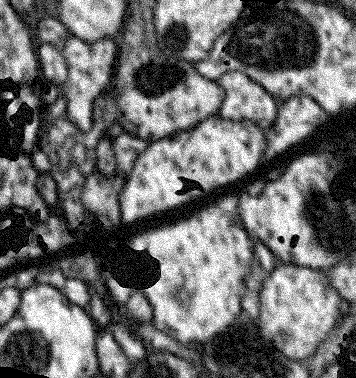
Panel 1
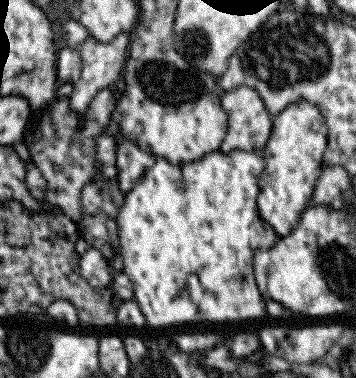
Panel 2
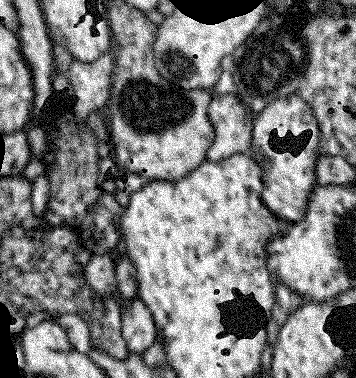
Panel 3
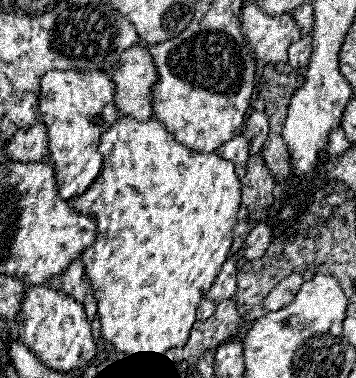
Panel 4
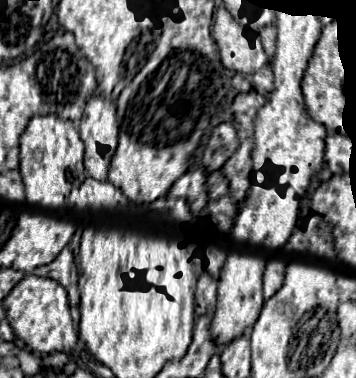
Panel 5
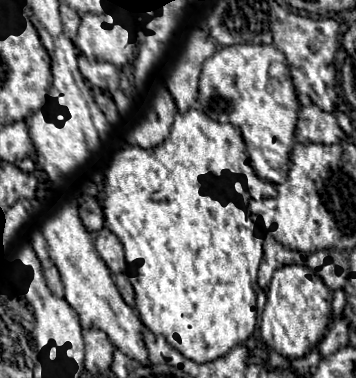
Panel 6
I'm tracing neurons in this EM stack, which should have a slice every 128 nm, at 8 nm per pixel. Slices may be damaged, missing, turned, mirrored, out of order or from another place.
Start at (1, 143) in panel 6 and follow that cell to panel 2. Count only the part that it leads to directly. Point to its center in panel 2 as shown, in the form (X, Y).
(9, 118)

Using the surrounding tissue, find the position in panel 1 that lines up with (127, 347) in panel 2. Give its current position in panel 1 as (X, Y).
(123, 347)

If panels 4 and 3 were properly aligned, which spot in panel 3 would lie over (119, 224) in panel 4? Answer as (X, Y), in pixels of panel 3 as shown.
(248, 253)

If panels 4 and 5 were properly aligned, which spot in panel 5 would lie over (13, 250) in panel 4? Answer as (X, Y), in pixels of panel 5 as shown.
(14, 248)

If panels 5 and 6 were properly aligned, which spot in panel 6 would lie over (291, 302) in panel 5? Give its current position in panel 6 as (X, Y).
(33, 301)

